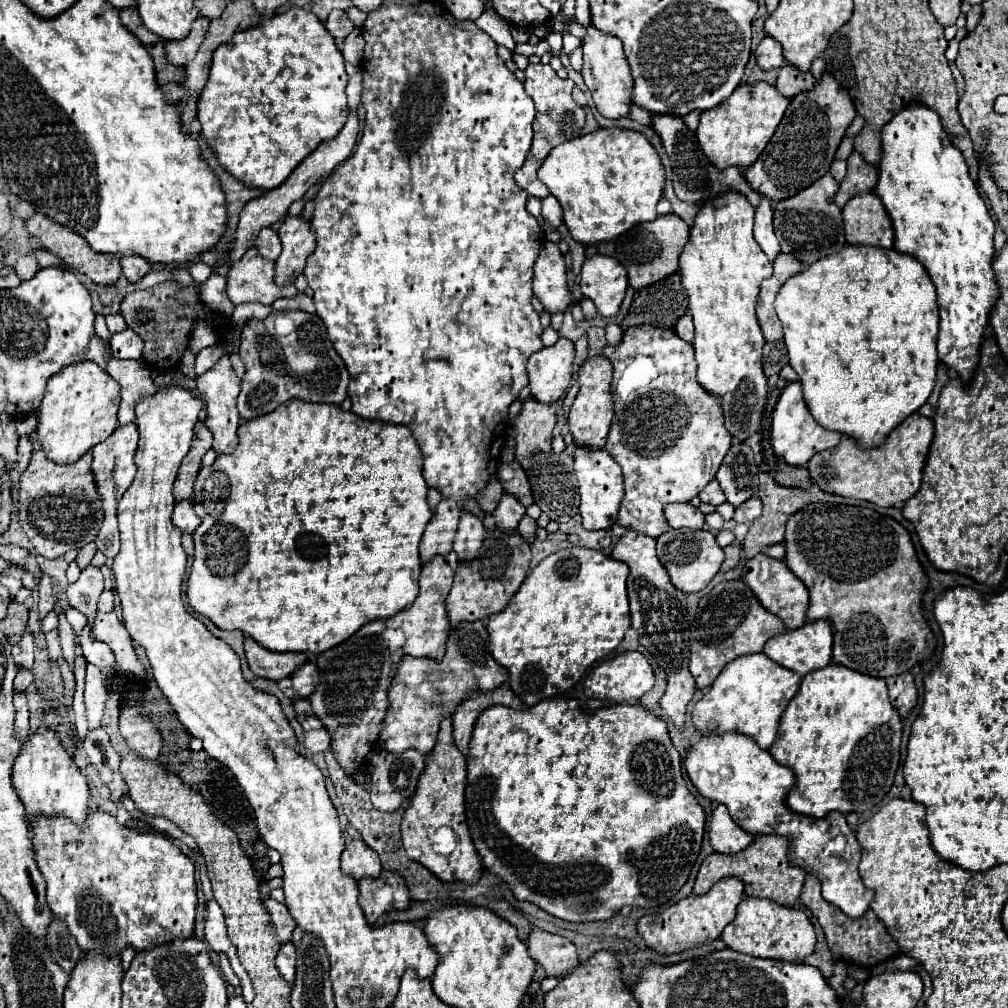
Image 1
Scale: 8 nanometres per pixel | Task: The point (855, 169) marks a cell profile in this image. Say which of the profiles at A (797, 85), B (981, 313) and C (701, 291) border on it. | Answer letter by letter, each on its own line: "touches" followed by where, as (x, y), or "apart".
A: apart
B: touches (877, 178)
C: apart

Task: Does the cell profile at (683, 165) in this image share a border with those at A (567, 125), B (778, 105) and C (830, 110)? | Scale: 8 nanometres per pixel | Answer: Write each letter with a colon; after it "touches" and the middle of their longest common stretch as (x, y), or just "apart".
A: apart
B: touches (710, 161)
C: touches (750, 184)

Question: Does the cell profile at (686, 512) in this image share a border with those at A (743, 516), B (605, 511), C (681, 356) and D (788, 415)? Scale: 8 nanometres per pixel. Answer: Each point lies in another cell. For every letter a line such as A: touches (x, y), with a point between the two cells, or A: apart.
A: apart
B: apart
C: touches (666, 505)
D: apart

